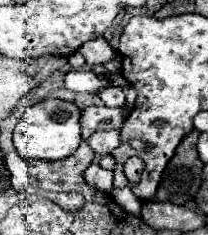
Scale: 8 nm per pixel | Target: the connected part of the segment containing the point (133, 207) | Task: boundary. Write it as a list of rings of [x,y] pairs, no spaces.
[[[112,188],[110,194],[112,194],[112,198],[116,200],[116,204],[118,204],[120,208],[126,208],[126,212],[140,214],[142,202],[140,202],[140,198],[136,198],[136,196],[132,194],[130,188]]]

